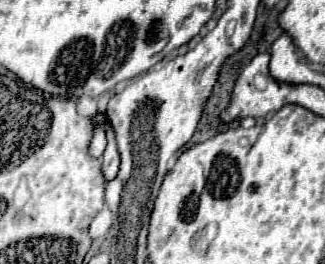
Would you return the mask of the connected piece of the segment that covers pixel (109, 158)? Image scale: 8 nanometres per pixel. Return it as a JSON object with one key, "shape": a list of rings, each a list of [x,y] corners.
{"shape":[[[112,129],[106,131],[106,139],[108,139],[108,145],[106,145],[106,151],[104,151],[104,157],[102,157],[102,173],[104,173],[104,179],[110,181],[118,173],[120,155],[118,155],[118,149],[116,149],[116,139],[114,139]]]}

